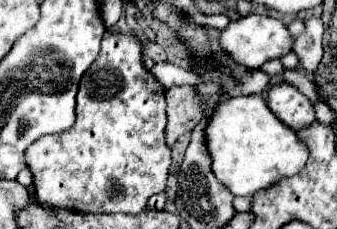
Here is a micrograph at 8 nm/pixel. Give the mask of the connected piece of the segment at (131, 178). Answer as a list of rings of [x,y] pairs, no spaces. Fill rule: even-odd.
[[[103,35],[95,63],[85,71],[77,93],[77,121],[67,131],[43,135],[25,151],[33,173],[35,197],[43,205],[69,207],[91,213],[141,213],[151,195],[161,193],[167,183],[171,149],[165,145],[165,99],[163,85],[141,61],[143,45],[137,35]]]

